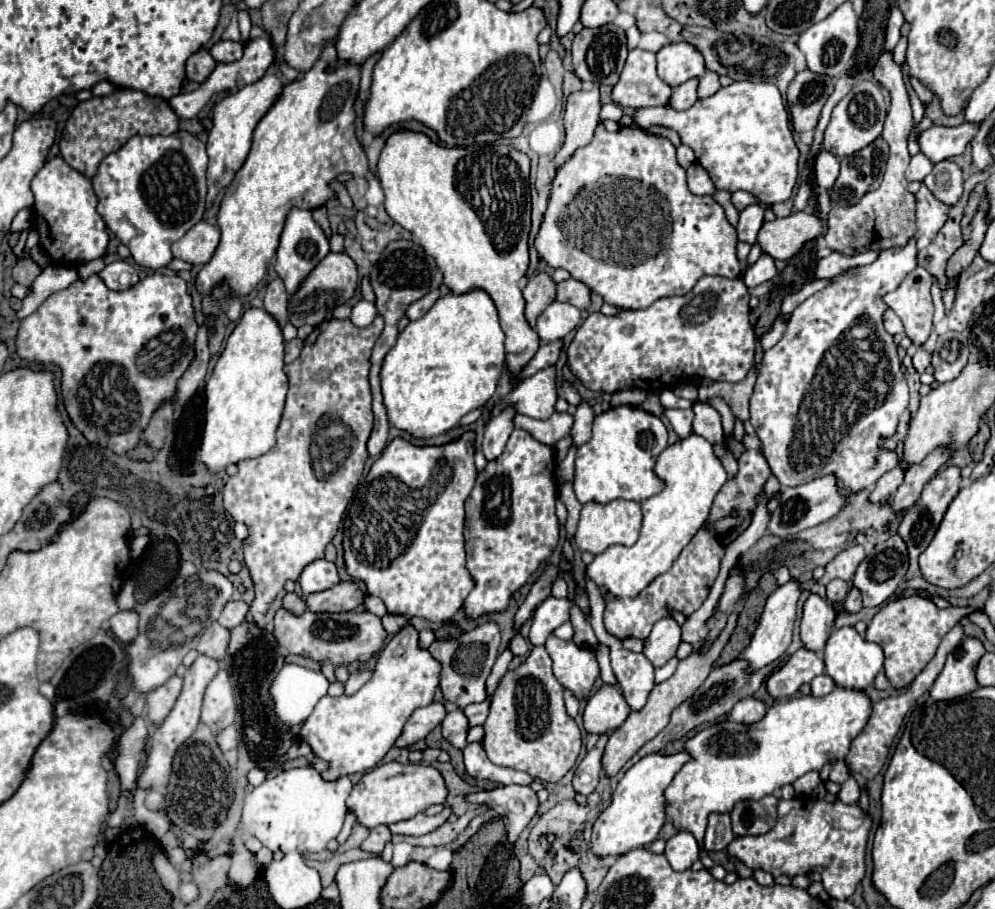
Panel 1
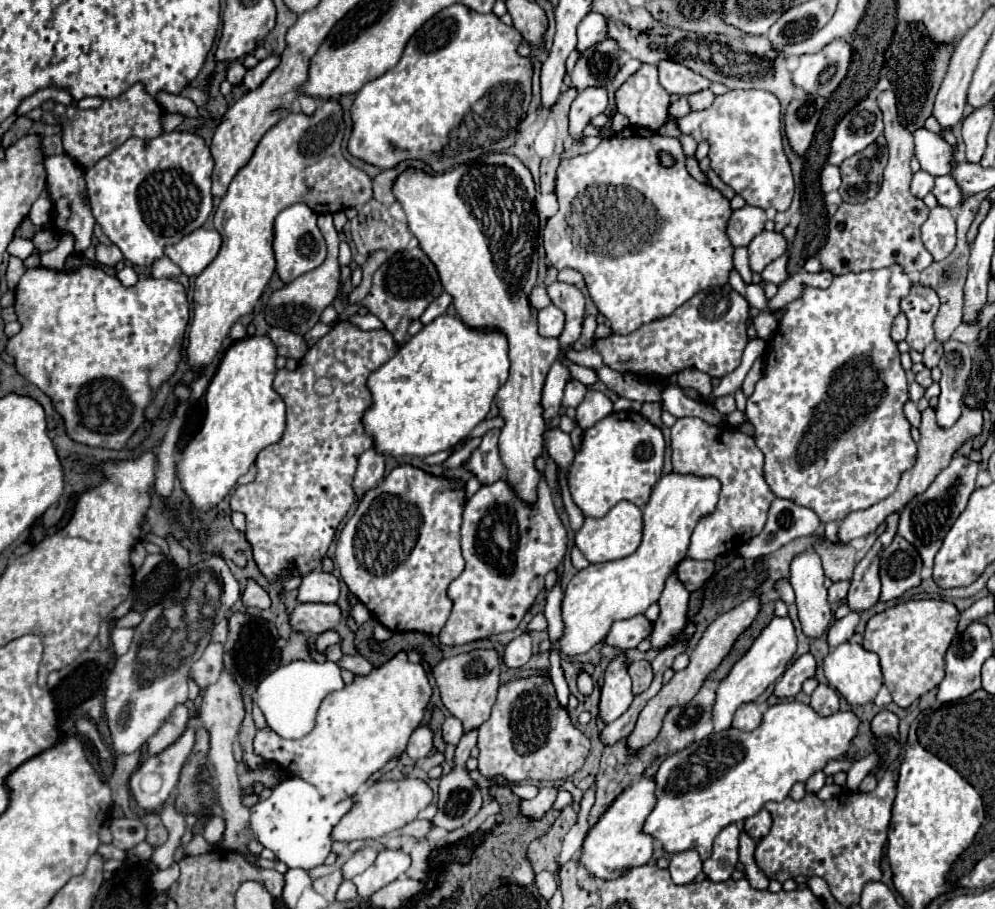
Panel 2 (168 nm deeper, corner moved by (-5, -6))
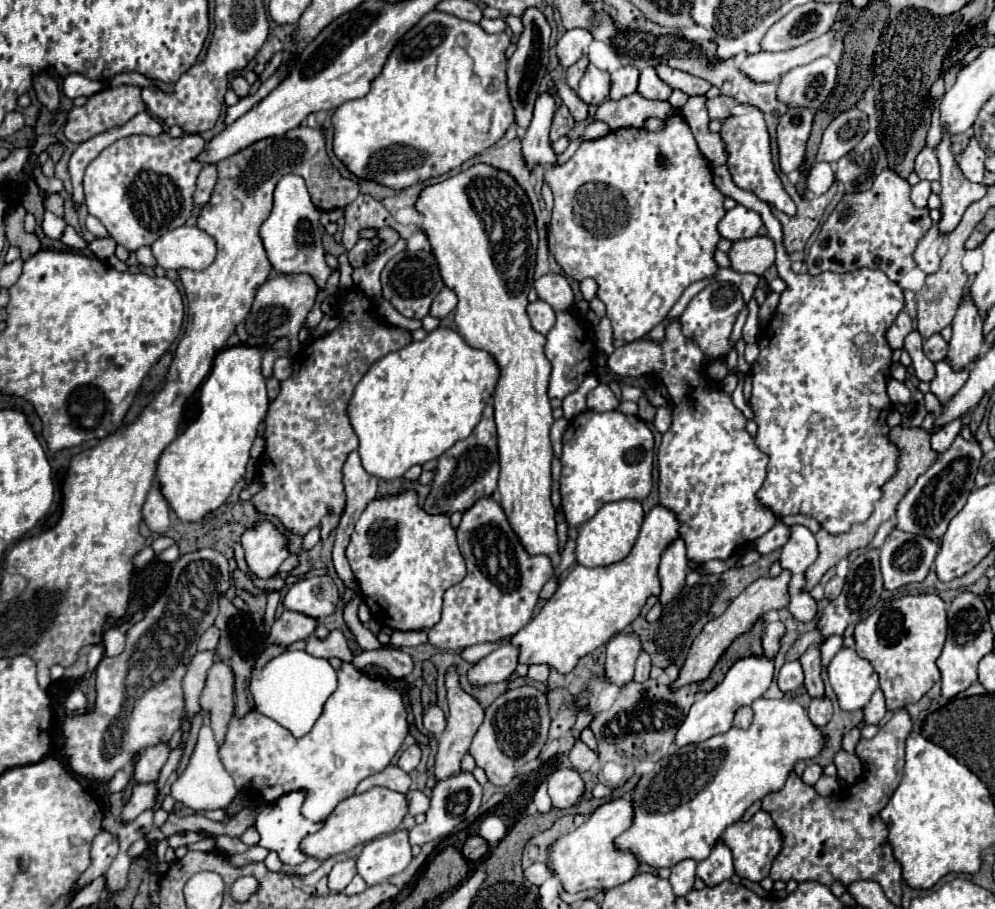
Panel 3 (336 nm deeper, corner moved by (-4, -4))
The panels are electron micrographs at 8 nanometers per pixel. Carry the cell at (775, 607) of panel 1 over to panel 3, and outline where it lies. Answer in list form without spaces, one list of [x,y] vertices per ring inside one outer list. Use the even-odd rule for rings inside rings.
[[[744,657],[740,661],[736,661],[730,671],[726,673],[724,681],[720,685],[716,685],[712,691],[700,695],[694,705],[690,707],[688,715],[684,717],[682,725],[678,727],[678,733],[674,737],[674,743],[684,747],[688,743],[702,743],[718,733],[726,733],[732,727],[732,717],[740,707],[752,705],[754,699],[758,699],[760,695],[764,695],[764,691],[770,687],[772,683],[772,675],[774,675],[774,661],[762,657]]]

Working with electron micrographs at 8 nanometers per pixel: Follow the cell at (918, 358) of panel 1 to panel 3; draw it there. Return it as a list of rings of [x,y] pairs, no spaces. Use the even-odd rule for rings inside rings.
[[[936,333],[936,335],[932,335],[930,339],[924,341],[924,353],[930,361],[946,359],[946,349],[948,349],[948,343],[942,339],[940,333]]]

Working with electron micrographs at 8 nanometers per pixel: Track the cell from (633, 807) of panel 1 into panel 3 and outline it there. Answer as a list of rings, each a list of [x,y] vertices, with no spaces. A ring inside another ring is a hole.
[[[614,799],[600,805],[586,823],[550,843],[548,869],[560,879],[566,893],[578,893],[584,889],[612,889],[634,877],[638,869],[636,857],[630,851],[620,851],[614,847],[614,839],[630,827],[632,817],[632,803],[628,799]]]

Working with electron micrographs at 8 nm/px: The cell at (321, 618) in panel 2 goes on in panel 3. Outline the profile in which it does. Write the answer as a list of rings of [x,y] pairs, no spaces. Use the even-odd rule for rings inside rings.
[[[284,611],[270,627],[268,633],[268,641],[280,647],[286,647],[294,641],[306,639],[314,633],[318,621],[312,617],[306,617],[302,613],[294,613],[294,611]]]

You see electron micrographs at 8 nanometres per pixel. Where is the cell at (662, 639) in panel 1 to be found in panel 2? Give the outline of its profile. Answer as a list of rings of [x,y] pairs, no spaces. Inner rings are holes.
[[[673,573],[659,599],[661,615],[655,621],[655,629],[651,635],[651,647],[663,649],[667,643],[679,635],[687,623],[687,603],[689,603],[689,591],[681,585],[677,575]]]

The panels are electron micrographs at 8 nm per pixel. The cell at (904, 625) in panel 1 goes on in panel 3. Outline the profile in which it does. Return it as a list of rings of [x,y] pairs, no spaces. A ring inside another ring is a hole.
[[[906,595],[888,601],[856,625],[856,653],[870,661],[872,669],[878,673],[888,711],[920,701],[932,685],[940,681],[936,659],[942,653],[946,629],[946,603],[938,595]]]

